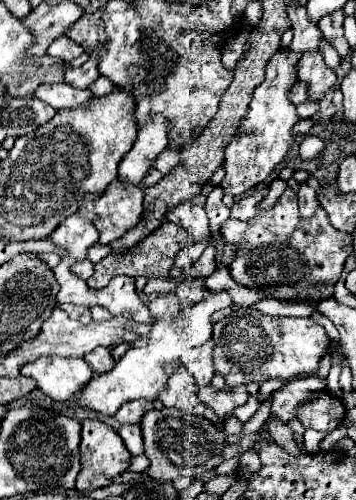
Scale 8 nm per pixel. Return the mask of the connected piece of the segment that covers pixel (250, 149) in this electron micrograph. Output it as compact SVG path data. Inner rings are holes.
M278 52L270 58L266 66L266 80L254 90L254 96L248 104L246 116L242 116L234 140L224 148L224 170L226 176L220 182L224 194L240 196L246 190L268 180L272 170L286 158L288 150L296 142L292 128L302 120L296 112L296 106L288 100L286 92L296 82L296 64L300 54Z

